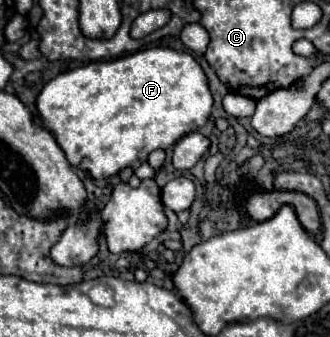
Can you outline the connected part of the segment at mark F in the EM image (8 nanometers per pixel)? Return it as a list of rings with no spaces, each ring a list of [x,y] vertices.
[[[173,48],[139,50],[117,60],[93,61],[63,72],[45,84],[37,102],[43,126],[55,134],[69,164],[87,170],[95,180],[109,178],[129,166],[141,166],[153,150],[166,150],[179,136],[201,128],[213,108],[213,96],[203,68],[189,52],[177,52]]]

